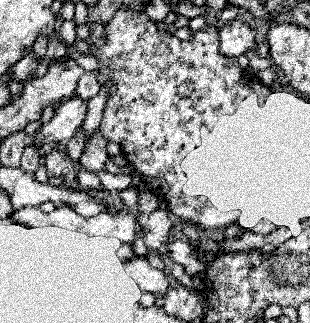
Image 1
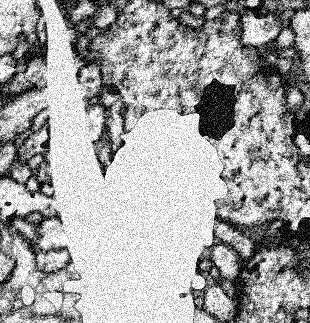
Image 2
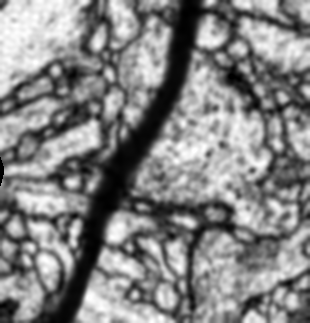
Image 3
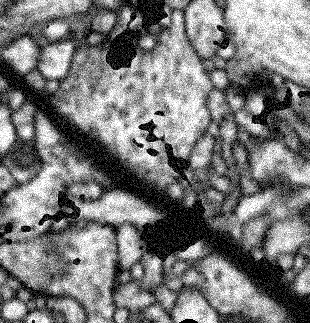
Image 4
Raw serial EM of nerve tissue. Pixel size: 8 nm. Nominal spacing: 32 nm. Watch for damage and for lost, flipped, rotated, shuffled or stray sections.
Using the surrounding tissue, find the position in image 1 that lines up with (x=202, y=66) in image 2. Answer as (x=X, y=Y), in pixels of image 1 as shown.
(x=191, y=76)

